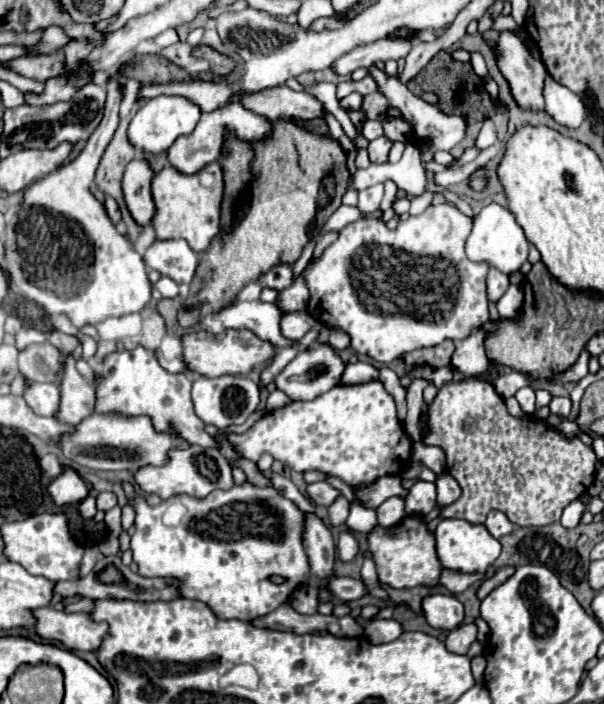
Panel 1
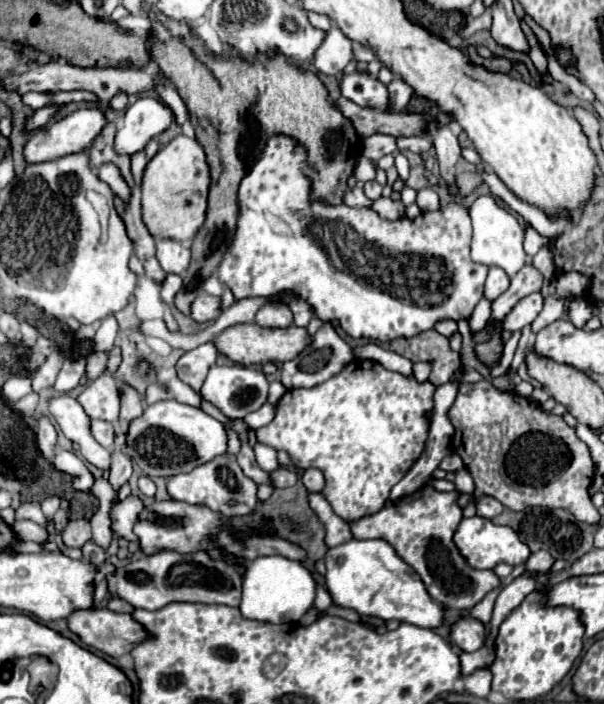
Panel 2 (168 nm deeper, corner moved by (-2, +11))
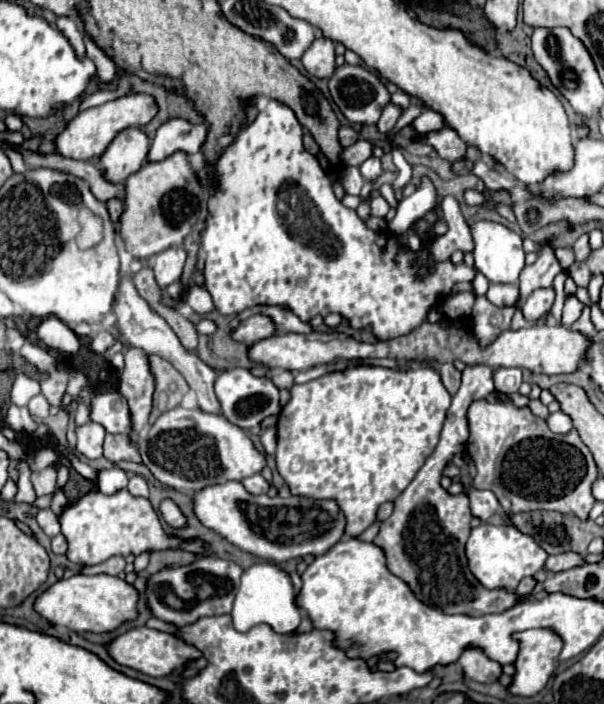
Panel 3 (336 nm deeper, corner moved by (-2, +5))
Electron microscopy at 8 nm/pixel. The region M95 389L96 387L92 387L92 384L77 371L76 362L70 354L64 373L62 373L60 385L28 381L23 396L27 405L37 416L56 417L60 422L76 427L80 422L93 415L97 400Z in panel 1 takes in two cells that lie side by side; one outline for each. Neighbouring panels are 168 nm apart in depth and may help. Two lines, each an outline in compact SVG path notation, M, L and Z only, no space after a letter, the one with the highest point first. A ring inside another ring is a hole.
M70 354L60 383L57 420L76 427L92 416L97 400L95 389L96 387L92 387L92 384L77 371L76 362Z
M28 381L24 392L27 405L37 416L56 417L60 405L60 385Z

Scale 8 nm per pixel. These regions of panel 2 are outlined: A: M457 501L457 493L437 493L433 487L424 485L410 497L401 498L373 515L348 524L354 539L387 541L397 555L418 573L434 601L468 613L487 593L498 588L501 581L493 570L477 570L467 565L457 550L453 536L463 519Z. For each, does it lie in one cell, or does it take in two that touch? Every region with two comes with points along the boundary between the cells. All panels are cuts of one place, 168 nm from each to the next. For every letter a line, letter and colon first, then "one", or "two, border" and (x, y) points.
A: one

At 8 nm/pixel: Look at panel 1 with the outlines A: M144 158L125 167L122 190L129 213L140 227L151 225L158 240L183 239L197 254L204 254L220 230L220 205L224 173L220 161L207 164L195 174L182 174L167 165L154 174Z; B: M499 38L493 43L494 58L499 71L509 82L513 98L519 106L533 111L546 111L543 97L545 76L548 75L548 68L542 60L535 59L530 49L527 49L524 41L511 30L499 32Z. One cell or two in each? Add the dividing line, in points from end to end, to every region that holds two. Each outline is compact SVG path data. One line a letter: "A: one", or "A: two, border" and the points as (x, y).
A: two, border (154, 174), (150, 182), (150, 193), (155, 210), (150, 223)
B: one

